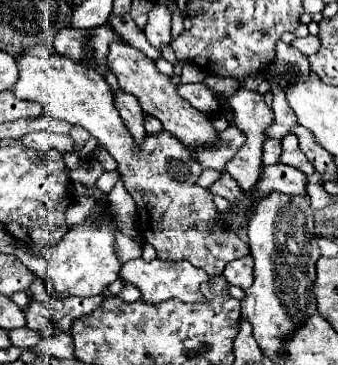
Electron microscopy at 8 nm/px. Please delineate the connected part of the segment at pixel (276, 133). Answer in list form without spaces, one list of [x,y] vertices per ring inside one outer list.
[[[275,86],[273,90],[273,112],[275,112],[275,122],[265,130],[269,138],[285,138],[297,124],[297,116],[287,104],[285,90],[281,86]]]

